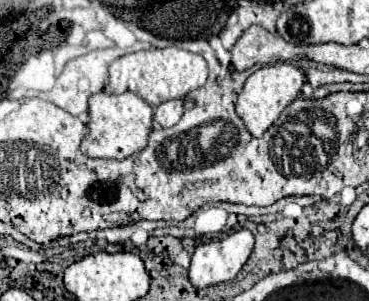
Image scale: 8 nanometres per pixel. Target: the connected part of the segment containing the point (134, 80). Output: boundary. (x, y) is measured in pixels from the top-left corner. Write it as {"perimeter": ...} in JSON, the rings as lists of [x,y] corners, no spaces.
{"perimeter":[[[165,47],[165,49],[147,49],[115,59],[109,67],[109,89],[113,93],[133,91],[145,99],[151,107],[157,107],[169,99],[183,99],[187,93],[199,89],[207,81],[207,63],[201,55]]]}

